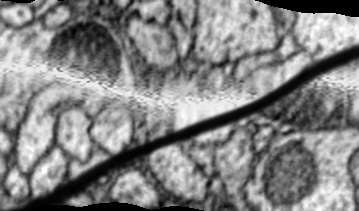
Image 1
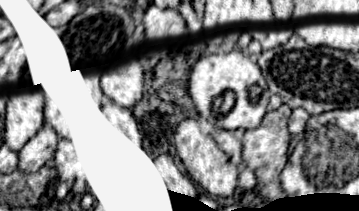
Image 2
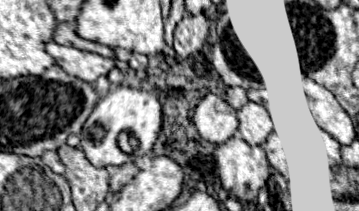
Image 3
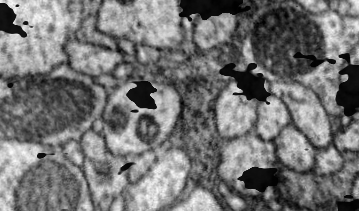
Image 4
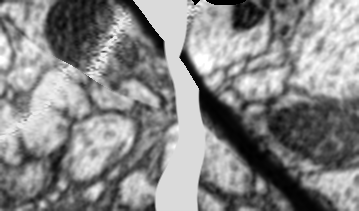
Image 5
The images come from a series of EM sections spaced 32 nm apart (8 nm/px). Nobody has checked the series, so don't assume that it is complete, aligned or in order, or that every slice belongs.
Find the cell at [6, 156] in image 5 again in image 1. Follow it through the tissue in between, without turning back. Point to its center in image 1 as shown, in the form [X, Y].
[17, 186]

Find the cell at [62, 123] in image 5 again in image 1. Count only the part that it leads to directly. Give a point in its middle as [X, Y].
[43, 182]

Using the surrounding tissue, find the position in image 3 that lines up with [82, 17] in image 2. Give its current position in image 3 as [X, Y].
[311, 4]

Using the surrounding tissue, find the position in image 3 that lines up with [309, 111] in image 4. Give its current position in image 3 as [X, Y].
[326, 107]

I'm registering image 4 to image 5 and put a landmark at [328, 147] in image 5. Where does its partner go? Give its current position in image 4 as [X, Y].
[42, 119]

